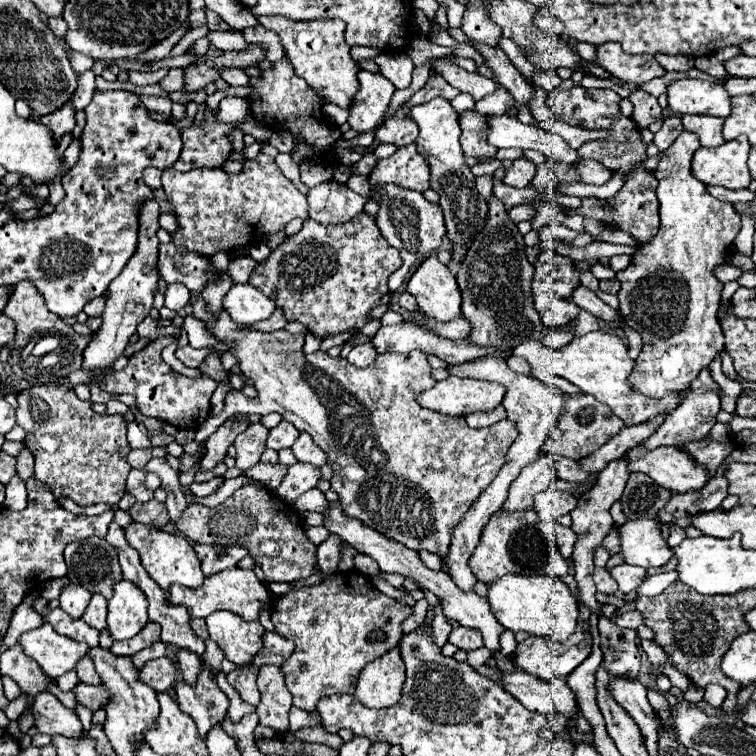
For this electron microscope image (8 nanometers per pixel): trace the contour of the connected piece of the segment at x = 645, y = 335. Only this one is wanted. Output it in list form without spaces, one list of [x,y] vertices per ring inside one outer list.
[[[684,130],[672,142],[672,146],[660,154],[662,160],[654,170],[654,176],[658,178],[660,230],[654,236],[654,240],[640,244],[636,254],[632,256],[630,266],[616,274],[616,278],[622,282],[622,288],[616,294],[620,300],[620,312],[644,340],[644,348],[636,360],[636,368],[630,374],[630,384],[638,392],[644,392],[646,396],[652,396],[656,400],[668,394],[670,390],[688,390],[690,382],[698,376],[700,368],[708,368],[708,364],[724,348],[724,334],[716,318],[724,284],[714,276],[714,268],[724,264],[726,256],[732,252],[734,238],[740,232],[740,222],[736,222],[738,214],[732,208],[732,204],[720,202],[714,196],[710,196],[706,192],[706,184],[692,176],[690,162],[698,148],[698,136],[694,132]]]

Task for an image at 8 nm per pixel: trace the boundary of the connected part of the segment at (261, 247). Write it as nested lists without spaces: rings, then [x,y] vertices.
[[[264,242],[254,244],[254,246],[250,248],[250,256],[252,256],[256,262],[264,262],[270,254],[272,254],[272,248],[268,248]]]

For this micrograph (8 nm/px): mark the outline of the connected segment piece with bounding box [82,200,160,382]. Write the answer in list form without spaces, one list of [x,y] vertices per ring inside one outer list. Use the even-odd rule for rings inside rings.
[[[150,200],[140,210],[138,248],[136,248],[134,256],[130,258],[130,262],[120,272],[120,276],[110,284],[110,288],[108,288],[110,296],[106,300],[106,310],[102,314],[104,322],[100,326],[100,330],[94,334],[92,342],[88,344],[88,350],[84,350],[84,364],[82,364],[82,368],[94,372],[94,382],[98,382],[100,376],[110,372],[110,366],[114,364],[114,360],[118,356],[122,356],[124,348],[128,346],[128,338],[136,332],[136,326],[152,310],[154,290],[158,288],[158,280],[160,280],[160,276],[158,276],[158,244],[160,242],[156,240],[156,230],[160,228],[158,226],[158,216],[160,216],[160,208],[158,208],[156,200]]]

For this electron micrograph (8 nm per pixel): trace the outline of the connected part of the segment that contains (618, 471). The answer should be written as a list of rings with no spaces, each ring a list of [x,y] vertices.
[[[620,458],[620,460],[614,460],[612,464],[608,464],[608,468],[604,472],[600,472],[598,476],[598,482],[596,486],[592,486],[586,494],[582,494],[578,498],[578,506],[570,512],[574,524],[574,532],[578,534],[578,542],[576,542],[576,548],[574,548],[574,570],[576,570],[576,582],[578,582],[578,588],[580,588],[580,600],[590,606],[594,612],[600,614],[602,610],[602,604],[596,600],[596,586],[592,582],[592,572],[594,572],[594,548],[596,544],[600,544],[606,534],[610,532],[614,520],[610,516],[610,506],[620,500],[620,492],[624,490],[624,484],[628,480],[630,472],[628,472],[628,466],[626,466],[626,458]]]

